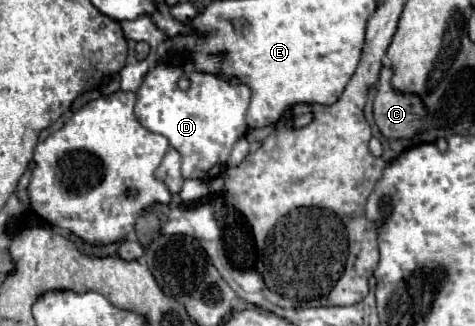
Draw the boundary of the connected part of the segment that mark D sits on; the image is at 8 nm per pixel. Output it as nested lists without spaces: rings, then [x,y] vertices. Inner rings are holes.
[[[158,62],[154,70],[144,76],[140,90],[136,92],[136,116],[142,126],[154,134],[162,134],[174,150],[182,156],[182,178],[198,178],[210,182],[220,176],[232,146],[246,136],[246,110],[250,104],[250,88],[246,84],[232,86],[226,80],[218,80],[212,74],[194,70],[192,62],[168,66]],[[188,76],[190,88],[180,90],[178,80]]]

